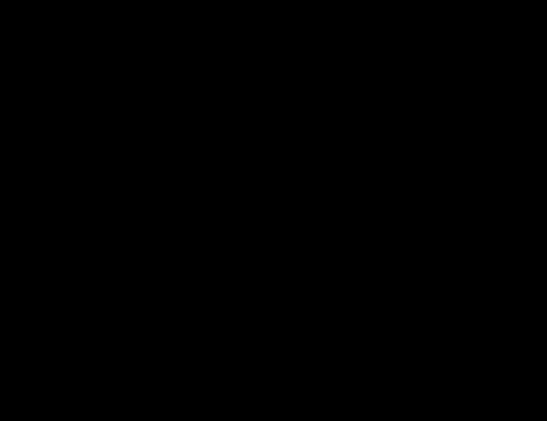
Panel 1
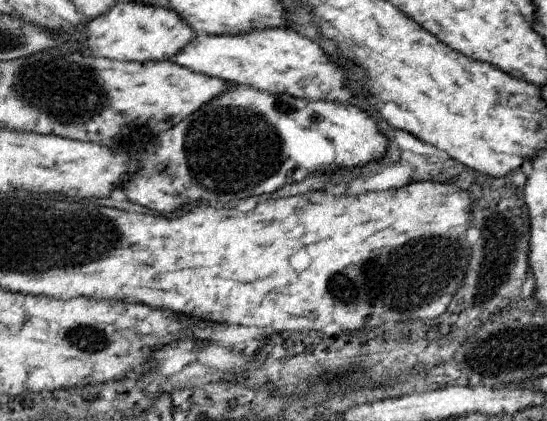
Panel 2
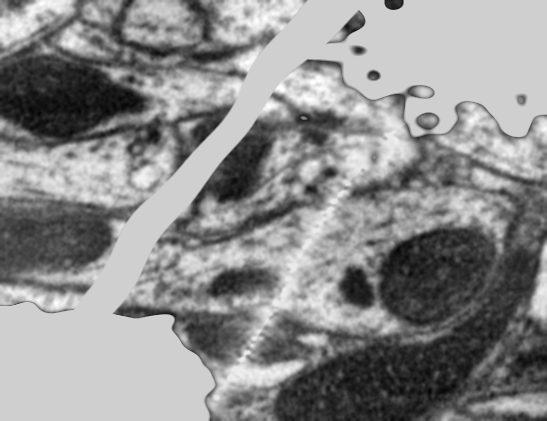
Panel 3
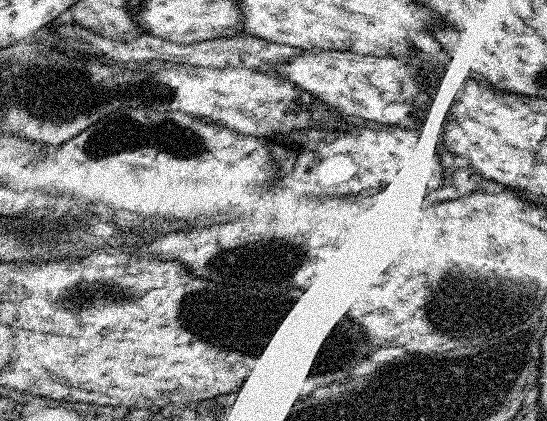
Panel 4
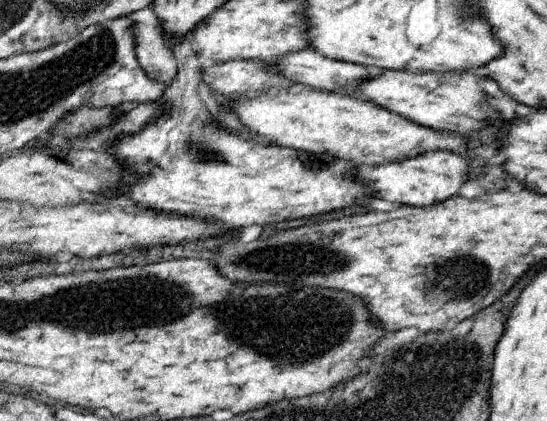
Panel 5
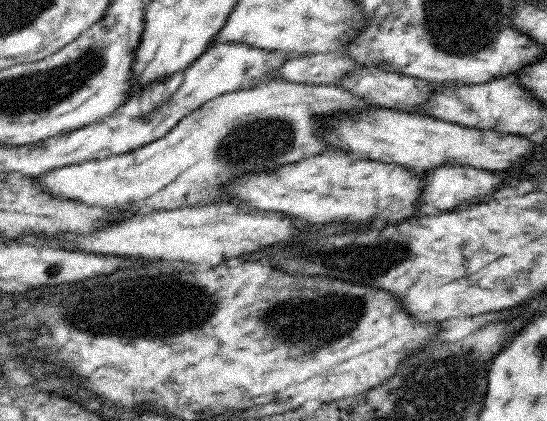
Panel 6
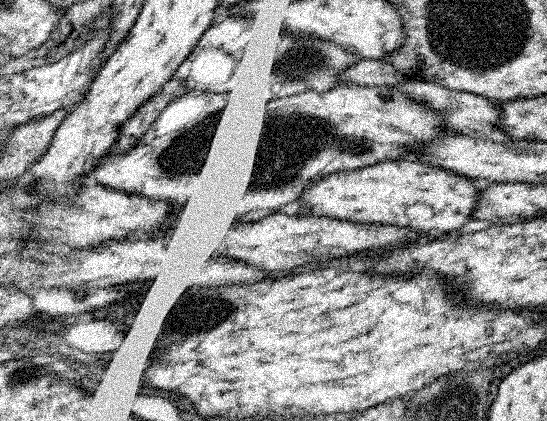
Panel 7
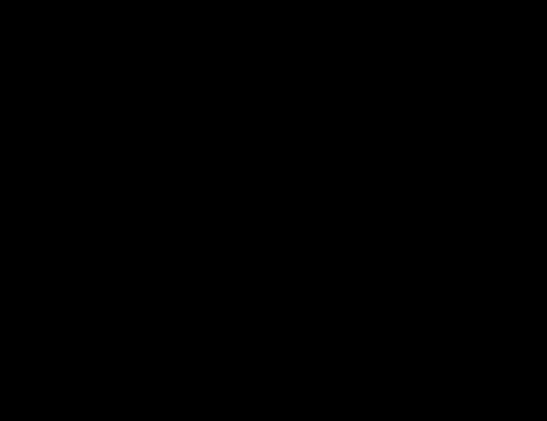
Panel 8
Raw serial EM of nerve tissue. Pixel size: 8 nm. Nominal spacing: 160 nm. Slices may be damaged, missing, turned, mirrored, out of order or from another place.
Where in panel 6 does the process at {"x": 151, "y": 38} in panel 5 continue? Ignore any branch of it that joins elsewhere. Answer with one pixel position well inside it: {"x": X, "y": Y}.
{"x": 151, "y": 98}

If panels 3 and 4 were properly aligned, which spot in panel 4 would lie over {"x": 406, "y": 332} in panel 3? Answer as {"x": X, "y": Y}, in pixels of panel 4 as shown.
{"x": 429, "y": 348}

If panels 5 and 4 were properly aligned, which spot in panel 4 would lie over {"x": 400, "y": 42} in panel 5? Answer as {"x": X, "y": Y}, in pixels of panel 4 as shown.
{"x": 382, "y": 35}

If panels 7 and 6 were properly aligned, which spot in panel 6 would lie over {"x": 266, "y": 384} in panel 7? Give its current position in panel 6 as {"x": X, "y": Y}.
{"x": 261, "y": 382}

